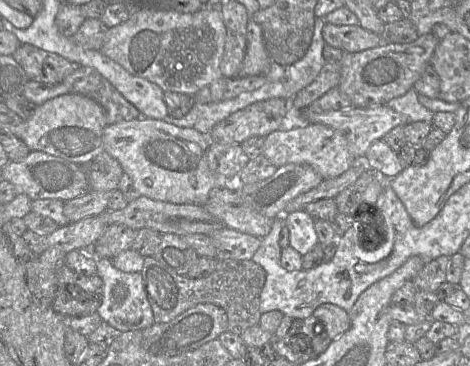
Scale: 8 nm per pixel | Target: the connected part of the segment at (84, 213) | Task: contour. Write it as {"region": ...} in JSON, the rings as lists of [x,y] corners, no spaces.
{"region":[[[88,192],[64,202],[64,215],[68,224],[86,217],[98,216],[107,211],[112,192]]]}

